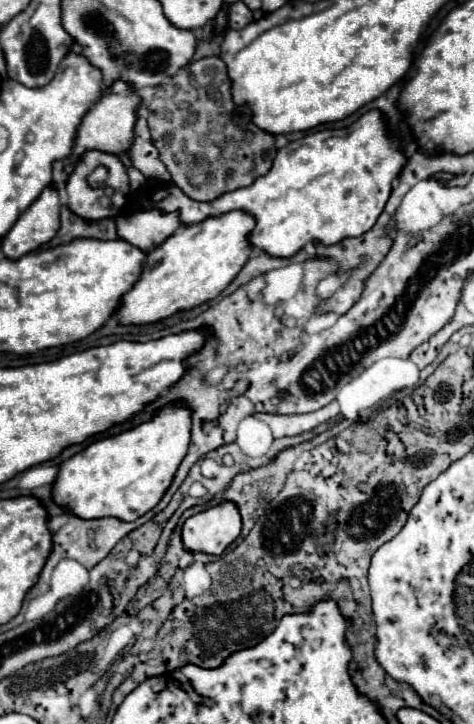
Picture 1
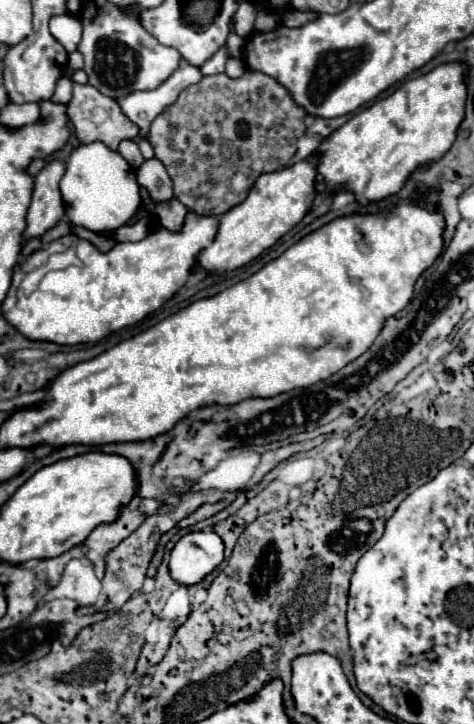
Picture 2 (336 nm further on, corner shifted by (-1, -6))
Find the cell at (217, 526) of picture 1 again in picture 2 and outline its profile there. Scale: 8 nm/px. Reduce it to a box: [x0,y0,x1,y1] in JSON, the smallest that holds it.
[169,531,223,585]

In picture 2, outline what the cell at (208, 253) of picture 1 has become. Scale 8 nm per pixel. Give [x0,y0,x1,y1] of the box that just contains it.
[197,153,319,273]

